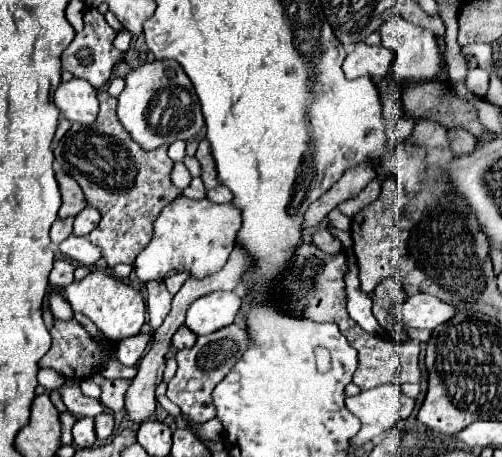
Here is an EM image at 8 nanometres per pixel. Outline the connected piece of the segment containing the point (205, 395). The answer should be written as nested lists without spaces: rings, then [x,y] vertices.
[[[234,322],[234,324],[224,326],[224,328],[220,328],[220,330],[212,332],[212,334],[198,336],[198,340],[196,340],[196,344],[192,348],[176,352],[178,370],[176,370],[174,378],[168,382],[166,396],[174,404],[178,404],[180,412],[192,424],[202,424],[202,422],[208,422],[208,420],[212,420],[216,416],[216,408],[214,408],[214,402],[212,402],[212,390],[234,368],[236,360],[242,356],[244,348],[248,344],[250,344],[250,340],[248,340],[246,328]]]

